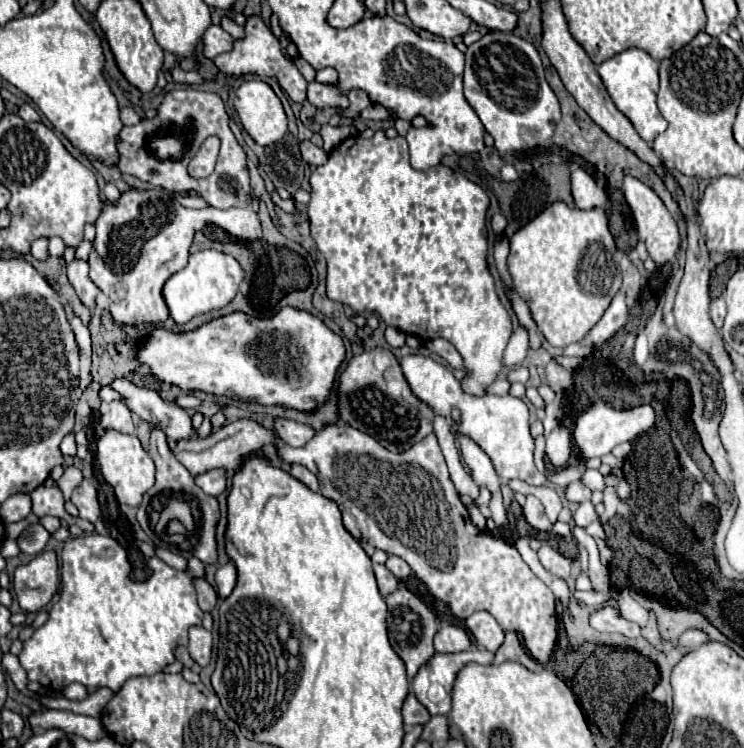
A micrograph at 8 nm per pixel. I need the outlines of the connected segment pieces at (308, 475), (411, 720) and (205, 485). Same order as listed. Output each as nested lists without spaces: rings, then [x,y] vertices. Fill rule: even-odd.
[[[293,465],[293,467],[291,467],[291,475],[293,475],[295,479],[303,481],[311,491],[319,491],[319,481],[317,481],[317,477],[315,477],[307,467],[303,467],[303,465]]]
[[[413,691],[407,695],[401,713],[403,713],[403,721],[409,723],[409,725],[417,725],[417,723],[427,723],[429,721],[427,709],[417,701],[417,697],[415,697]]]
[[[213,469],[205,475],[195,477],[195,483],[207,493],[207,495],[219,495],[225,491],[225,477],[223,477],[223,469]]]

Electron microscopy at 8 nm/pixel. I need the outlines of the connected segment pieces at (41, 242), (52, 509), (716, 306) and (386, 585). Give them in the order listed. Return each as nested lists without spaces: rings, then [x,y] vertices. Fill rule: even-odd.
[[[39,237],[39,239],[35,239],[35,241],[31,243],[31,251],[29,251],[29,253],[31,253],[35,259],[39,259],[39,261],[47,261],[47,257],[49,257],[47,245],[49,245],[49,239],[47,239],[47,237]]]
[[[39,485],[29,495],[31,495],[31,503],[33,503],[33,513],[37,517],[53,515],[53,517],[59,517],[64,525],[75,524],[84,532],[92,532],[94,530],[94,525],[89,521],[85,521],[79,517],[72,517],[68,513],[65,513],[65,507],[63,507],[65,501],[63,501],[63,495],[61,495],[61,491],[57,487]]]
[[[717,297],[711,301],[711,319],[713,319],[713,325],[717,329],[721,329],[723,325],[723,319],[725,319],[725,299],[723,297]]]
[[[373,565],[373,571],[375,571],[377,585],[379,585],[379,591],[381,591],[383,597],[389,595],[389,593],[393,593],[397,589],[399,581],[397,581],[397,577],[385,565]]]

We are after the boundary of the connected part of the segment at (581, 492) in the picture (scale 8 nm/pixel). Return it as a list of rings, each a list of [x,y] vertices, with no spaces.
[[[575,481],[567,487],[567,499],[573,503],[581,503],[585,499],[591,499],[591,491],[585,485],[581,485],[579,481]]]

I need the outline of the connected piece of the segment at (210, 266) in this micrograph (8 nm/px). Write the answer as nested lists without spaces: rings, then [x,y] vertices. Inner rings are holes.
[[[207,249],[207,251],[199,251],[189,257],[187,267],[175,273],[163,287],[163,297],[167,301],[171,317],[175,319],[175,323],[181,325],[199,313],[227,305],[235,297],[243,277],[245,273],[241,265],[231,255],[225,255],[215,249]]]

